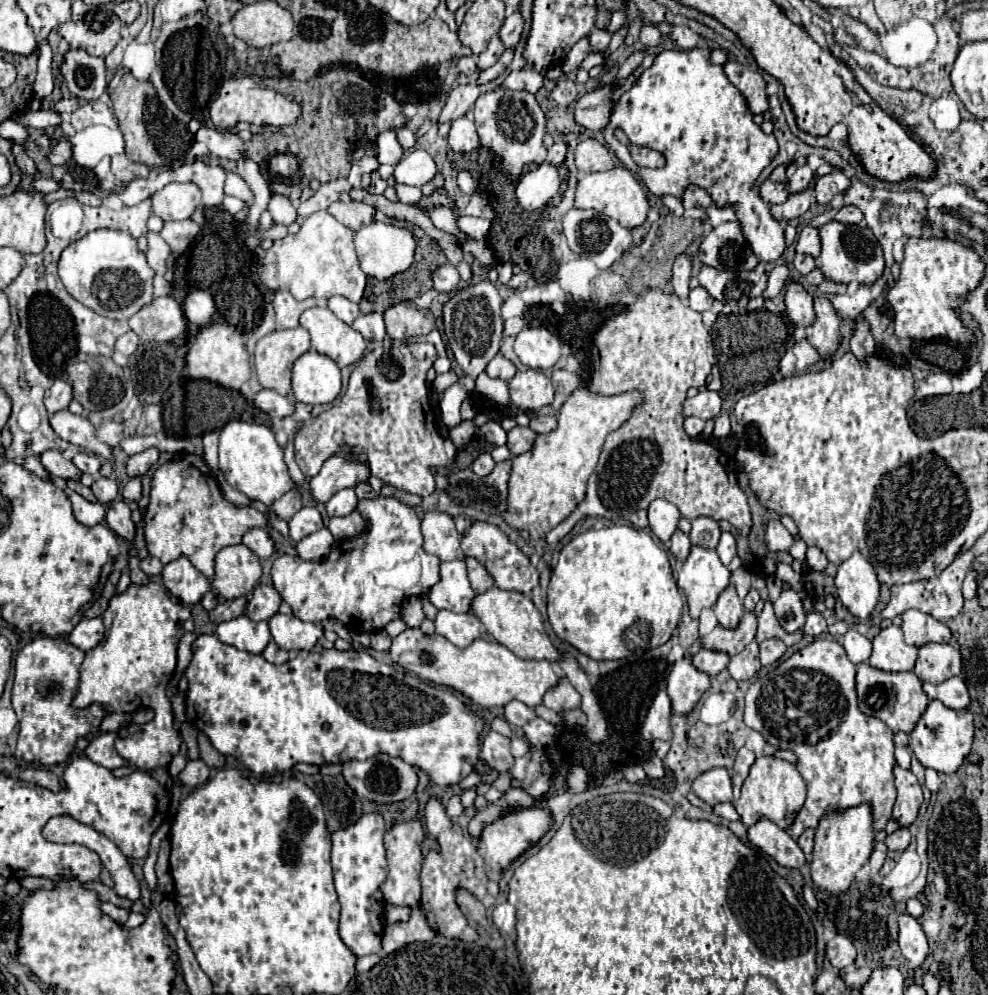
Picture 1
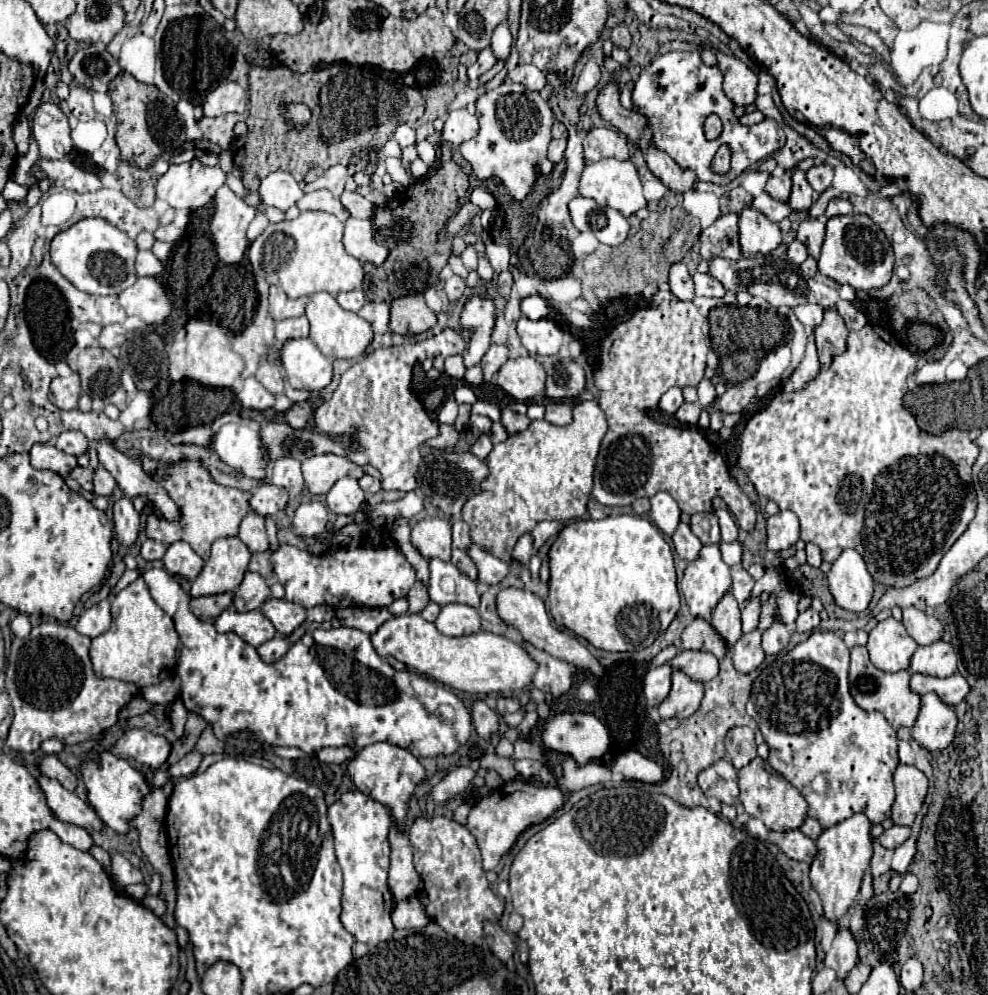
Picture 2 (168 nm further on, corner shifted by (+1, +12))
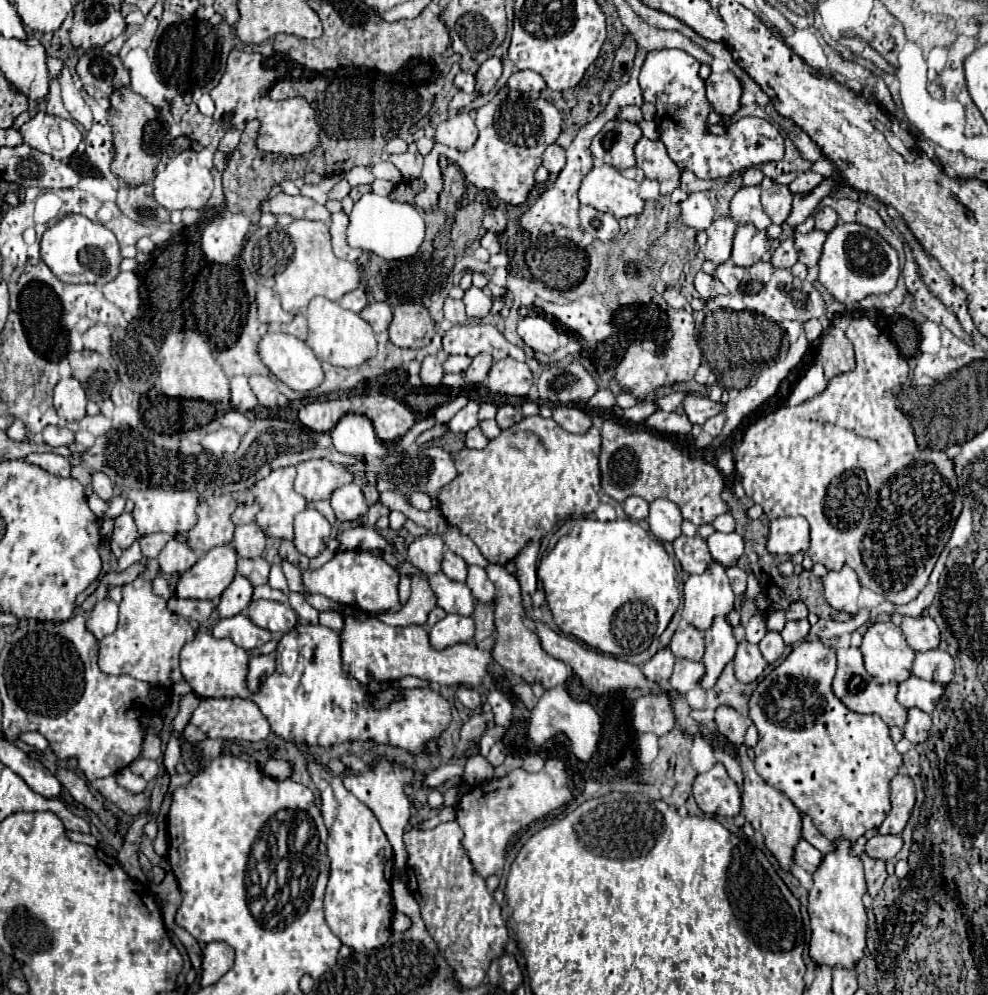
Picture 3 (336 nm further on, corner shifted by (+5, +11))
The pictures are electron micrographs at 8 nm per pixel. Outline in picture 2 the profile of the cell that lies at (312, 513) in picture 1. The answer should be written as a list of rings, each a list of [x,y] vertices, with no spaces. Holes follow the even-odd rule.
[[[319,501],[301,503],[295,511],[293,529],[299,537],[315,537],[327,529],[327,507]]]

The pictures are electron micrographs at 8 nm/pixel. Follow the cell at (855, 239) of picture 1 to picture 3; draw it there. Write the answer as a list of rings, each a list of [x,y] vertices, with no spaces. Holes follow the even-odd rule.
[[[837,224],[823,244],[823,254],[819,258],[819,282],[833,294],[841,304],[853,304],[869,294],[887,294],[895,288],[899,278],[899,258],[897,252],[871,228],[863,224]]]

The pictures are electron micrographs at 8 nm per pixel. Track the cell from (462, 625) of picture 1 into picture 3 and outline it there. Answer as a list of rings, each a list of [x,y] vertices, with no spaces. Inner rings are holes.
[[[447,614],[443,620],[439,620],[431,632],[431,646],[441,650],[459,642],[471,642],[475,636],[475,622],[471,616],[459,616],[459,614]]]

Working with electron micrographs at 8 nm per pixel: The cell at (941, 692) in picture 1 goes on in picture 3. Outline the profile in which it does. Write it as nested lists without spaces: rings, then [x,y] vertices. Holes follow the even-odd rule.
[[[909,676],[905,682],[899,684],[899,694],[897,700],[901,706],[909,708],[921,708],[923,712],[931,714],[939,700],[943,698],[945,686],[943,684],[935,684],[935,682],[927,682],[927,680],[919,680],[917,676]]]

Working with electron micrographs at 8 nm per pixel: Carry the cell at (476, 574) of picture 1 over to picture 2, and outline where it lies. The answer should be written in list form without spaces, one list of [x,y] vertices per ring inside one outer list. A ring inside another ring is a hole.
[[[453,549],[453,557],[451,557],[451,563],[461,571],[465,573],[469,579],[477,579],[477,569],[475,569],[475,563],[471,563],[471,557],[467,555],[467,551],[463,549]]]

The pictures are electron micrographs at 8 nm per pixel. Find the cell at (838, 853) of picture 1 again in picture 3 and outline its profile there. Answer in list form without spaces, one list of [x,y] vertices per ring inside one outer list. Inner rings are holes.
[[[839,838],[835,842],[835,850],[825,854],[819,868],[813,872],[813,888],[809,890],[809,916],[811,916],[811,944],[809,954],[817,964],[829,966],[853,966],[863,956],[865,950],[865,932],[867,932],[867,916],[863,908],[863,894],[865,894],[865,876],[863,876],[863,862],[859,856],[851,854],[853,842],[847,838]]]

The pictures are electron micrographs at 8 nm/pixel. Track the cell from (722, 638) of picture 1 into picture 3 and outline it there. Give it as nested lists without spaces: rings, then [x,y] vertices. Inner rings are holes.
[[[687,626],[681,632],[675,632],[673,636],[673,654],[689,660],[701,660],[705,652],[705,640],[703,632],[695,626]]]

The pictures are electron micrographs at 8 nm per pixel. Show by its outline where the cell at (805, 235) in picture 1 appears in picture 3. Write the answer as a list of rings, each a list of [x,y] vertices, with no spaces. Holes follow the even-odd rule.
[[[811,230],[807,234],[795,234],[795,248],[799,252],[799,260],[809,268],[819,262],[821,248],[827,234],[823,230]]]

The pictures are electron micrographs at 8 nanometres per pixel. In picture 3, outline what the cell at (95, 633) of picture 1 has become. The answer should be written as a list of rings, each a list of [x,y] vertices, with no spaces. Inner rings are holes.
[[[111,598],[101,600],[99,604],[95,604],[95,608],[87,614],[87,630],[101,640],[103,636],[115,632],[117,628],[117,604]]]

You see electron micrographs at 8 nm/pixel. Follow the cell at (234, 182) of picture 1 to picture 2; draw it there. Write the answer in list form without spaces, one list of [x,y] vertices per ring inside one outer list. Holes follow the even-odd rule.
[[[197,157],[187,163],[171,165],[169,171],[157,179],[155,189],[157,189],[157,199],[167,201],[173,209],[199,209],[207,205],[215,191],[225,183],[225,173],[219,167],[205,167]]]

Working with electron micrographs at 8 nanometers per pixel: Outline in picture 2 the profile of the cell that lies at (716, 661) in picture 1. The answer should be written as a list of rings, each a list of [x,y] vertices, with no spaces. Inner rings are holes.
[[[681,651],[681,655],[673,657],[669,663],[673,669],[683,671],[689,679],[699,683],[707,683],[719,671],[719,661],[703,651]]]

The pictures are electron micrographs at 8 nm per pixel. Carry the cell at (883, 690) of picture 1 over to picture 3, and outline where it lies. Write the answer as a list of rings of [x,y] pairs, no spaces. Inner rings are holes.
[[[837,648],[837,674],[833,680],[833,692],[849,710],[859,714],[879,714],[887,726],[903,728],[907,722],[907,710],[897,702],[897,684],[877,684],[865,670],[859,648]]]

